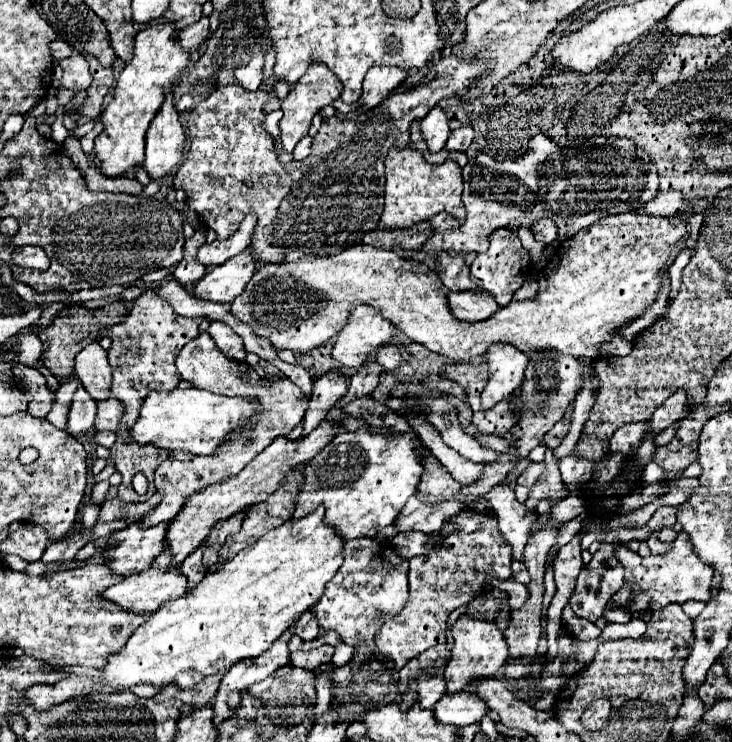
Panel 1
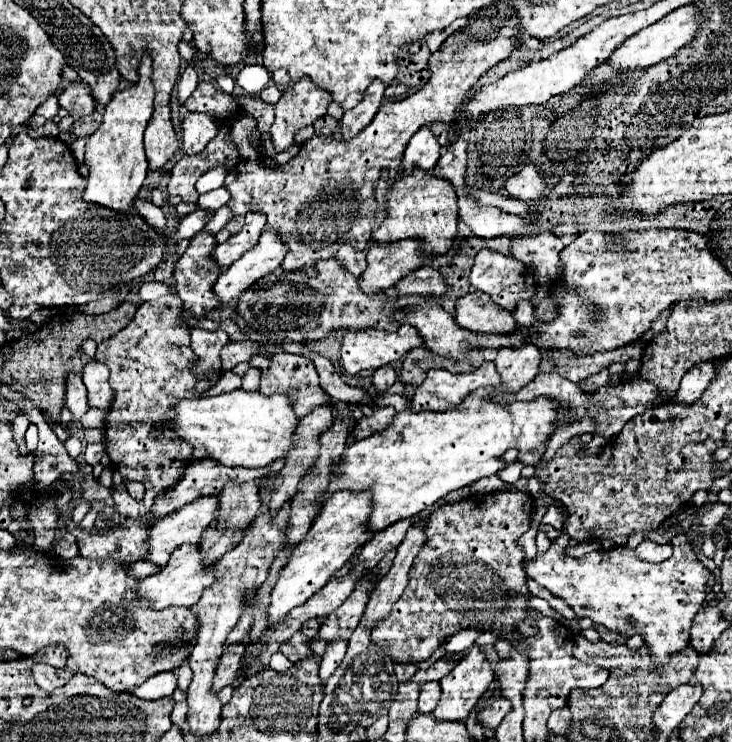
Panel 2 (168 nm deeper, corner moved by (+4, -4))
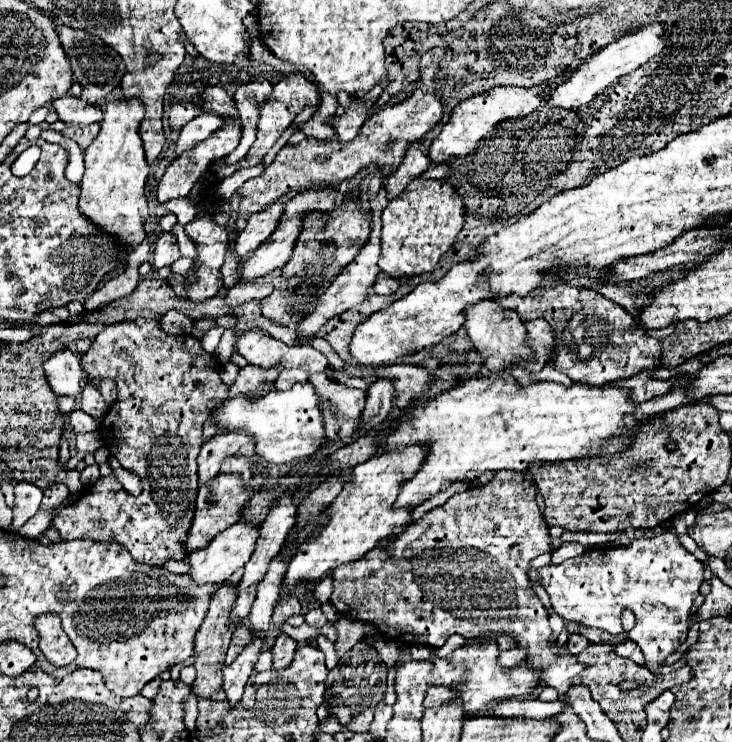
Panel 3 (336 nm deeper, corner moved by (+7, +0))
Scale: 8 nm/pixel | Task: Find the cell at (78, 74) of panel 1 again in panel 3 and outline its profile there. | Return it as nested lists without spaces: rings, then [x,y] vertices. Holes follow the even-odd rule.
[[[64,94],[62,98],[56,98],[52,102],[56,114],[64,122],[74,122],[74,124],[92,124],[92,122],[102,122],[102,110],[84,102],[78,96]]]

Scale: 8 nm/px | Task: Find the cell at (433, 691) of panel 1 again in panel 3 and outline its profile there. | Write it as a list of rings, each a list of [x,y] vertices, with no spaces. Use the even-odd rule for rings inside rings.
[[[432,686],[432,688],[428,688],[428,692],[426,692],[424,706],[426,706],[426,708],[434,708],[434,706],[440,706],[440,704],[446,704],[452,696],[454,696],[454,690],[452,690],[452,688]]]

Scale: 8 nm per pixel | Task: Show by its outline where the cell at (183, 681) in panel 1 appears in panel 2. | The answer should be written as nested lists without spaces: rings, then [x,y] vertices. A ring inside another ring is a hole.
[[[185,662],[183,666],[179,666],[179,668],[175,668],[175,670],[173,670],[173,674],[175,674],[175,678],[177,678],[177,682],[179,682],[179,688],[181,688],[183,692],[187,692],[187,686],[189,686],[189,682],[191,682],[191,676],[193,676],[193,672],[191,672],[191,668],[189,668],[189,664]]]

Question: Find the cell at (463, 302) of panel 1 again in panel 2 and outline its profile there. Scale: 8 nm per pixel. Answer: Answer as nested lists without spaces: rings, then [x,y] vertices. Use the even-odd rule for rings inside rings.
[[[469,292],[457,300],[455,322],[479,334],[513,334],[517,330],[513,314],[499,308],[491,296],[483,292]]]

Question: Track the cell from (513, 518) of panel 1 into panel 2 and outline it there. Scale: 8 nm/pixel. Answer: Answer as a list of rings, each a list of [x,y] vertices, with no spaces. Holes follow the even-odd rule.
[[[685,534],[673,536],[669,544],[673,546],[671,558],[651,564],[639,560],[635,552],[625,546],[573,558],[565,554],[557,538],[551,542],[549,552],[525,564],[525,572],[553,596],[563,598],[579,618],[591,618],[595,624],[603,624],[607,630],[619,632],[625,638],[633,634],[643,636],[653,664],[663,668],[669,664],[671,654],[681,652],[689,644],[689,628],[693,616],[705,602],[707,580],[711,576],[691,550]],[[629,618],[633,618],[635,624],[631,624]]]

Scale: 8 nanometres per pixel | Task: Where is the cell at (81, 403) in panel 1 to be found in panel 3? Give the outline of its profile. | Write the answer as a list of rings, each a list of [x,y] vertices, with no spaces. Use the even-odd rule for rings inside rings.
[[[72,350],[56,352],[44,362],[44,370],[50,382],[50,388],[58,396],[72,396],[72,398],[80,396],[82,380],[86,374],[80,366],[80,358],[76,352]]]

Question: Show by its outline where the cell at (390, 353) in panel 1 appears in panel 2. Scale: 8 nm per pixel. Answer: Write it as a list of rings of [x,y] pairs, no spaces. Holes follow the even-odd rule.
[[[383,366],[383,368],[377,368],[375,372],[373,372],[373,378],[371,378],[371,382],[373,382],[373,386],[377,388],[377,392],[387,392],[387,388],[391,388],[393,384],[395,384],[395,380],[397,380],[397,372],[393,370],[393,366]]]

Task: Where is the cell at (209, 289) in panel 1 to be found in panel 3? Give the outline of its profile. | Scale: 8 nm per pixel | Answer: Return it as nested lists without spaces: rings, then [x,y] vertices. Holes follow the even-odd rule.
[[[324,188],[324,190],[308,190],[308,192],[302,192],[302,194],[296,194],[292,200],[288,200],[284,204],[284,216],[280,218],[280,224],[276,226],[276,232],[272,232],[272,236],[260,244],[260,248],[256,248],[256,252],[252,252],[252,256],[248,260],[244,260],[238,268],[238,274],[240,274],[240,280],[256,280],[256,278],[262,278],[266,276],[268,272],[276,270],[276,268],[282,268],[286,264],[286,260],[290,258],[292,254],[292,248],[294,248],[294,242],[298,238],[298,232],[302,230],[302,216],[310,210],[322,210],[322,212],[330,212],[334,208],[334,202],[336,202],[336,192],[330,190],[330,188]]]

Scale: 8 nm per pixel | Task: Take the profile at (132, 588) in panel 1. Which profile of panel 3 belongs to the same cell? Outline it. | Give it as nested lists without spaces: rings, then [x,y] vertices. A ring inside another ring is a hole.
[[[236,522],[230,528],[226,528],[224,532],[220,532],[218,536],[214,536],[206,548],[202,550],[194,550],[188,552],[184,558],[184,564],[190,566],[188,576],[192,576],[192,580],[200,586],[204,584],[222,584],[226,582],[240,566],[244,566],[254,548],[256,548],[256,538],[258,538],[258,526],[248,526],[244,522]]]

